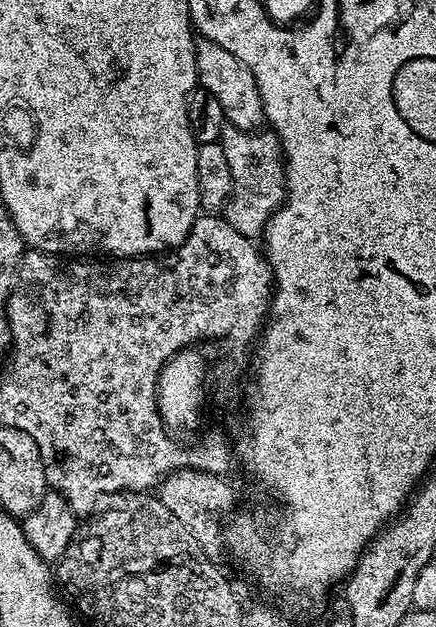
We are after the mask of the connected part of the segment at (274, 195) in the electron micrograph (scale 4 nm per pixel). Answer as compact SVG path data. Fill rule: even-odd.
M227 124L219 139L233 181L232 195L223 207L223 217L235 232L251 239L264 235L269 217L281 207L287 193L281 139L272 132L263 133L240 130Z

